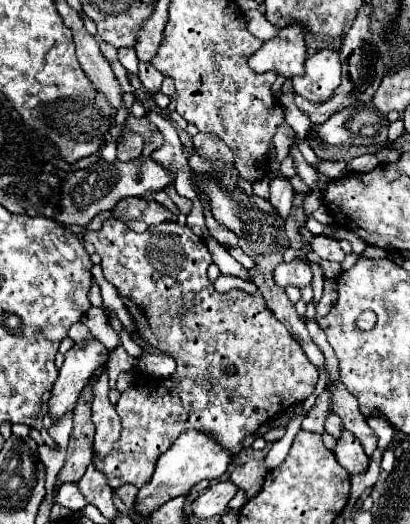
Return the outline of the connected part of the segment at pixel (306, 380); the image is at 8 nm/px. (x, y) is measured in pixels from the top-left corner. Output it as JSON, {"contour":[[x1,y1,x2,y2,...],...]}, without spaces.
{"contour":[[106,219,104,225,102,225,102,229,100,231,94,231,94,233,86,233,84,235,84,241,92,243,96,247,96,253,102,257,102,263,100,265,104,269,104,277,106,277,108,283,112,283,116,287,118,297,126,305,126,309,128,309,128,313,130,313,130,317,134,321,134,327,136,327,138,335,142,337,144,345,148,347,148,351,150,353,164,353,164,355,168,355,168,357,172,357,176,361,176,373,174,375,170,375,166,379,146,379,146,385,142,385,142,387,136,387,134,385,130,391,124,391,120,395,120,401,116,403,116,411,118,411,120,421,122,421,122,433,120,433,118,441,114,443,114,449,106,457,102,457,102,459,96,459,94,457,95,460,93,460,94,467,106,475,108,485,112,489,118,489,120,485,126,485,126,483,130,483,130,485,134,485,138,489,144,487,152,479,152,475,154,475,158,457,164,451,168,451,172,447,172,443,178,439,178,435,184,433,186,429,198,429,198,431,204,431,204,433,212,433,212,437,224,449,228,449,234,455,238,455,242,451,242,445,240,443,242,443,242,439,246,435,258,431,266,421,270,421,278,413,286,411,288,407,306,401,312,395,314,385,318,381,318,373,316,373,318,369,308,361,308,357,304,355,304,351,298,345,298,341,294,341,294,337,288,333,288,329,274,317,274,313,266,307,266,301,262,299,262,295,258,291,254,295,250,295,250,293,240,291,240,289,232,289,228,293,218,293,214,289,214,285,212,285,212,281,208,279,208,273,206,273,208,271,208,265,210,265,208,247,206,247,204,239,198,237,190,227,180,227,176,221,166,221,166,223,160,223,160,225,150,225,144,233,134,233,120,219]]}

